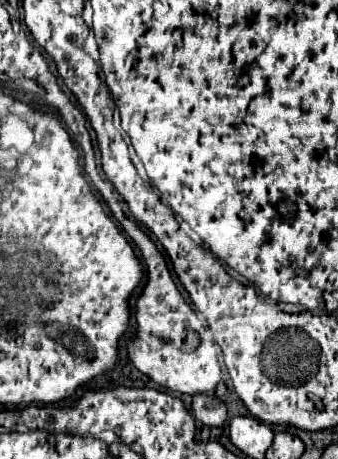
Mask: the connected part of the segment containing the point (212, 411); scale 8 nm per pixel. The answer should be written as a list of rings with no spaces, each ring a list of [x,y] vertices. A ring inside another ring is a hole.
[[[195,395],[191,403],[191,413],[195,419],[209,427],[221,427],[227,421],[225,403],[213,395]]]

